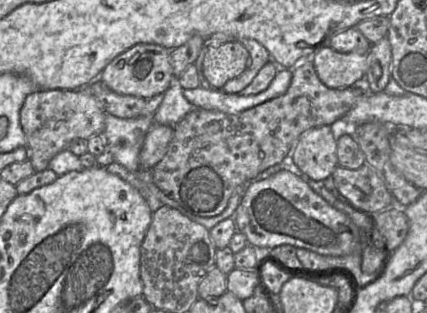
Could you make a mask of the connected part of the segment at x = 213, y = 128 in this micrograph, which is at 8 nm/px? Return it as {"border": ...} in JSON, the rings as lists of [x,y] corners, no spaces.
{"border":[[[312,57],[289,69],[292,70],[291,83],[287,91],[276,98],[235,114],[197,107],[188,112],[173,127],[173,136],[164,157],[151,169],[155,185],[193,214],[202,217],[217,216],[227,207],[235,191],[244,190],[248,183],[259,178],[262,171],[290,155],[302,133],[339,121],[364,93],[355,86],[327,87],[317,76]]]}

